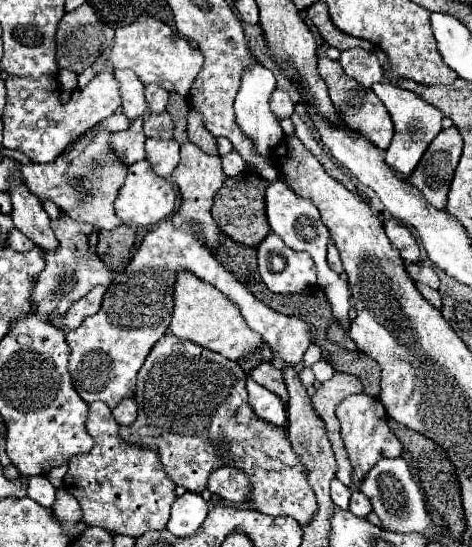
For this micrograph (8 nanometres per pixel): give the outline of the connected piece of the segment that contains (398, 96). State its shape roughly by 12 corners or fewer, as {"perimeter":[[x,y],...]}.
{"perimeter":[[386,81],[386,105],[394,139],[386,163],[410,175],[442,131],[442,111]]}

